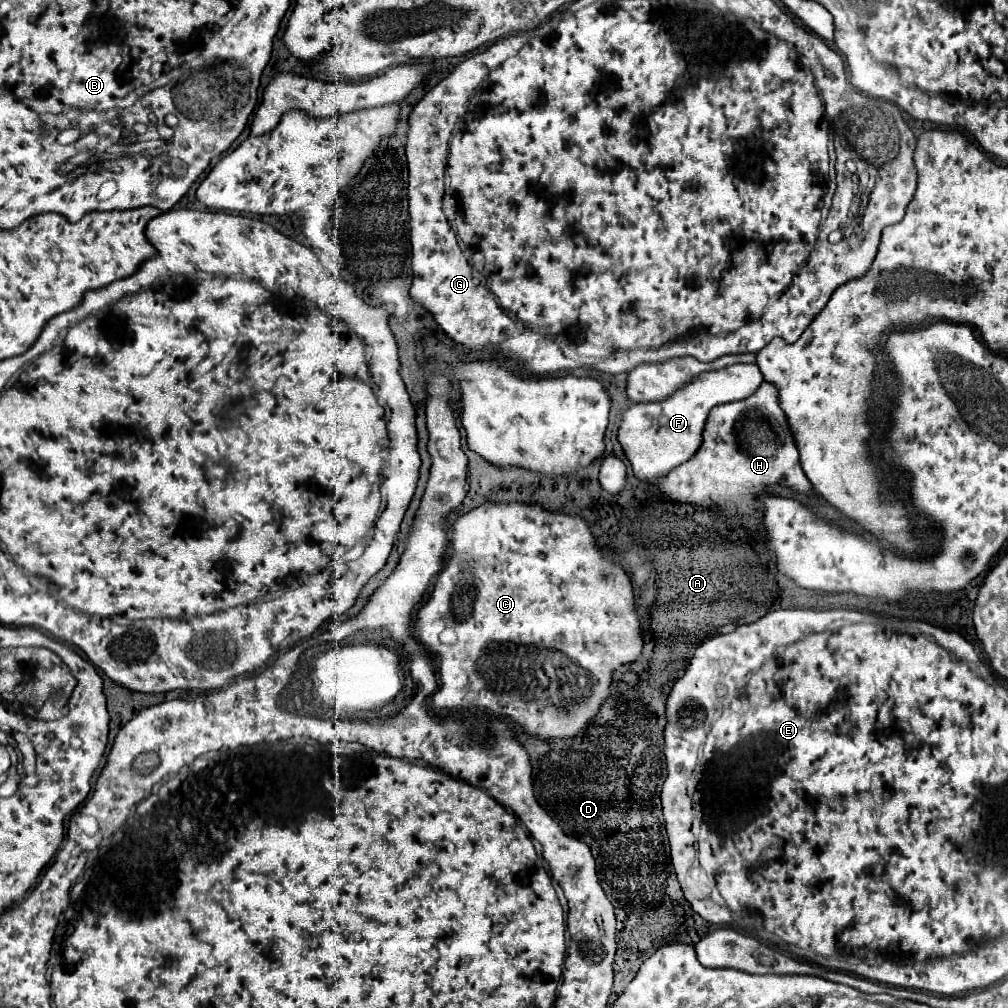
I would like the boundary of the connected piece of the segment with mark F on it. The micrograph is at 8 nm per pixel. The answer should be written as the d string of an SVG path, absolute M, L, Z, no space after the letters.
M735 364L721 368L719 372L705 372L699 380L691 380L687 388L679 388L671 400L659 400L659 404L633 404L625 410L617 434L625 456L633 466L633 474L639 480L651 482L687 462L701 446L701 432L709 410L717 404L745 400L761 382L763 376L757 364Z

